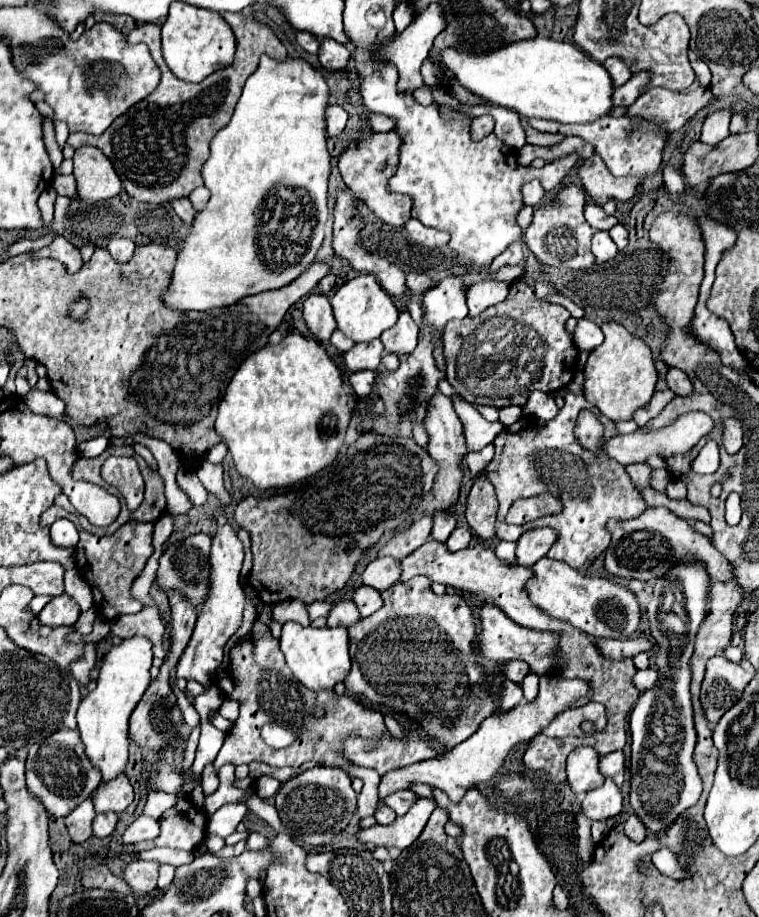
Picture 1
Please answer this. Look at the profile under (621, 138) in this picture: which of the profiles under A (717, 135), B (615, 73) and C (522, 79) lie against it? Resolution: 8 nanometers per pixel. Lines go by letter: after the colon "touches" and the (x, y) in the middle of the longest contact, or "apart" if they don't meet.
A: apart
B: apart
C: touches (566, 123)

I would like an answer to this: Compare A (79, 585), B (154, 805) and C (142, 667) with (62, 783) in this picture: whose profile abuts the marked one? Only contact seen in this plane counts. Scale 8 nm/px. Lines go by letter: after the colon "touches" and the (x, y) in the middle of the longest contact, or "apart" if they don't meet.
A: apart
B: apart
C: touches (87, 754)

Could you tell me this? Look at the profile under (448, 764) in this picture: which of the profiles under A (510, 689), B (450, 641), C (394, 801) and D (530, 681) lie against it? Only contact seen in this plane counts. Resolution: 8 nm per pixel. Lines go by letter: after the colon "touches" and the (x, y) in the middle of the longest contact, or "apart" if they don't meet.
A: touches (510, 709)
B: touches (475, 732)
C: touches (393, 792)
D: touches (537, 693)

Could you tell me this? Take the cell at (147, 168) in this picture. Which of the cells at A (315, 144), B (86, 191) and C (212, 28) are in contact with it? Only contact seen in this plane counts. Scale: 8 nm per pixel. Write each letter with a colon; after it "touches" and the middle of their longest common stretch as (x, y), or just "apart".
A: touches (234, 109)
B: touches (108, 160)
C: touches (210, 73)

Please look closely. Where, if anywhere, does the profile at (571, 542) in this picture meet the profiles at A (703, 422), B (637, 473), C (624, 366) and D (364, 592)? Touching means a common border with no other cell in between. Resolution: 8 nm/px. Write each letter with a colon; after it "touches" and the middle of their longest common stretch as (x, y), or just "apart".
A: touches (612, 459)
B: touches (630, 477)
C: touches (596, 408)
D: apart

